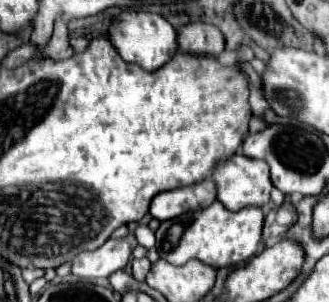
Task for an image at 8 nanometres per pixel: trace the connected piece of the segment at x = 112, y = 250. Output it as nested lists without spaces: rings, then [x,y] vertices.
[[[135,234],[125,238],[109,238],[101,248],[93,252],[81,252],[73,258],[73,274],[79,278],[107,278],[115,270],[125,268],[133,248],[137,246]]]

